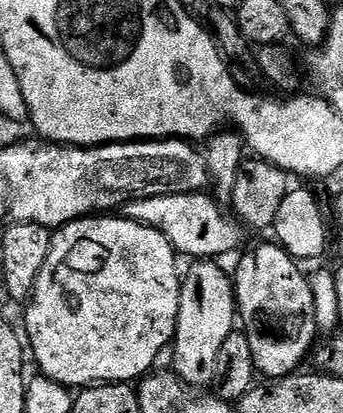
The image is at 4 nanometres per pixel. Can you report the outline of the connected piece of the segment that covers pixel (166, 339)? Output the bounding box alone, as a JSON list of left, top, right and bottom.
[25,216,183,388]

